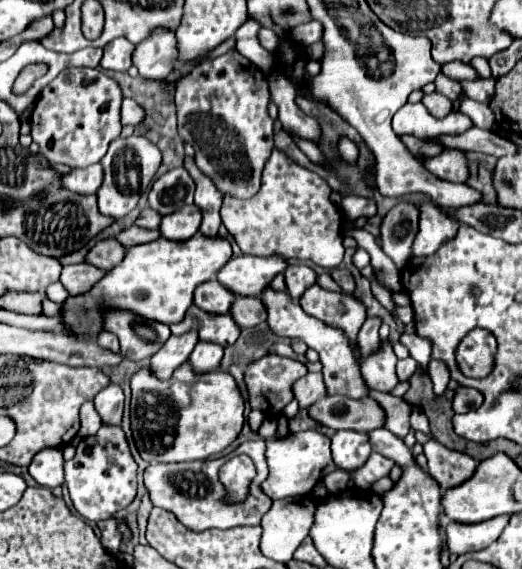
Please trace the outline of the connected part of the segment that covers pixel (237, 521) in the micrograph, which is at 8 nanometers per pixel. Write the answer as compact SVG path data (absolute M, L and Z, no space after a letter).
M260 438L260 440L244 442L232 452L232 456L236 456L236 454L250 456L256 466L256 478L250 482L250 494L248 494L246 502L224 502L226 490L218 478L218 472L220 472L220 466L228 460L228 456L218 458L218 460L202 460L202 462L156 464L144 472L144 484L150 492L152 504L174 512L174 516L190 530L202 532L208 528L228 530L228 528L236 528L236 526L258 526L260 518L268 512L268 508L272 504L272 500L268 496L264 496L264 492L260 490L260 482L268 476L268 466L264 462L264 450L266 450L266 446L264 446L264 440Z

